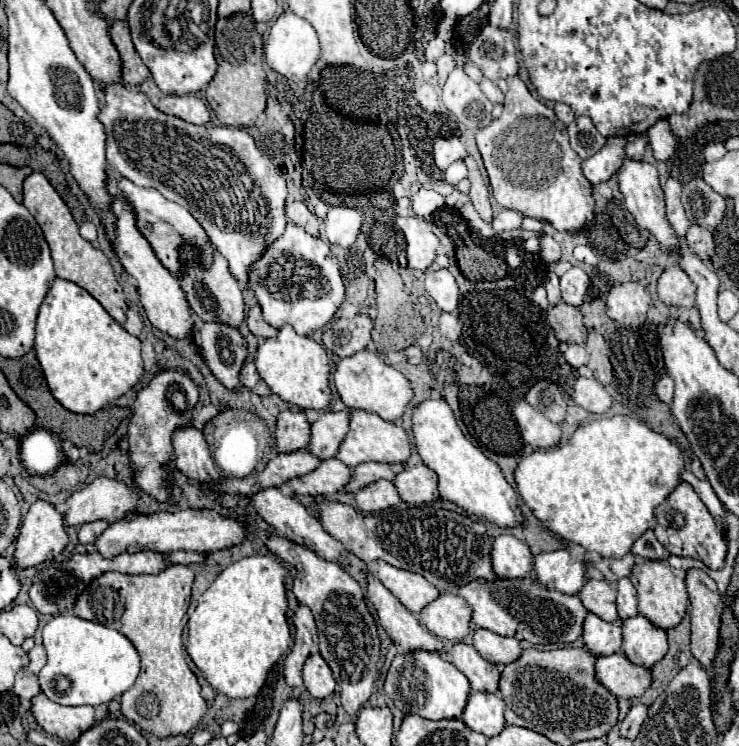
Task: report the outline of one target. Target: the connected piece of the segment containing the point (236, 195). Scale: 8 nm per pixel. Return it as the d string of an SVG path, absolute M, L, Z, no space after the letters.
M122 82L108 84L102 90L104 104L98 114L98 120L106 130L106 158L108 164L124 178L132 180L144 188L156 188L166 200L172 200L184 208L198 220L198 224L208 232L212 244L222 252L228 260L230 272L234 278L246 286L248 268L254 260L260 258L264 248L274 242L286 226L284 200L286 200L286 182L280 176L278 166L262 154L252 136L242 128L232 126L196 126L180 120L176 116L168 116L152 106L144 92L136 88L128 88Z

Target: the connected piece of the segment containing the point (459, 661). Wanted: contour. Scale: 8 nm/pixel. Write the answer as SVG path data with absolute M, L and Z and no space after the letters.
M456 644L450 652L450 662L470 680L472 690L480 692L498 692L500 666L484 660L474 646Z

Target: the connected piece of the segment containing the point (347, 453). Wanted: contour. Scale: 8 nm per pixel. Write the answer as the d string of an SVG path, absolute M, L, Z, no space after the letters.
M352 410L350 412L350 430L340 444L336 458L342 460L348 468L354 468L362 462L388 462L388 464L402 462L404 464L410 458L408 434L400 426L382 420L378 414L364 412L364 410Z

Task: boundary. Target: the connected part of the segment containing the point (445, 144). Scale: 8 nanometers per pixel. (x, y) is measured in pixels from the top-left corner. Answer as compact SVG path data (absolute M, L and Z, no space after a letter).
M438 138L434 144L434 164L438 166L440 172L446 172L446 168L452 162L462 160L466 154L464 144L458 138Z

